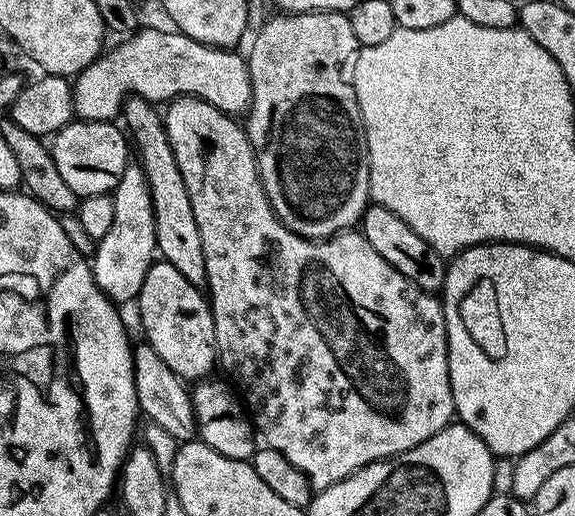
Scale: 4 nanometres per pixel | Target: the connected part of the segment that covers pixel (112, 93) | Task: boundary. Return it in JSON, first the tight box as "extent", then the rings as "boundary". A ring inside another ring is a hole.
{"extent":[73,28,252,122],"boundary":[[[139,28],[133,34],[123,37],[119,46],[107,49],[98,55],[98,59],[88,68],[84,68],[73,79],[74,88],[74,112],[83,122],[114,122],[121,115],[122,103],[126,101],[127,92],[134,92],[138,86],[138,78],[134,75],[134,57],[137,54],[154,54],[154,90],[145,91],[145,98],[155,104],[169,103],[172,98],[181,98],[183,94],[191,94],[197,98],[208,100],[216,108],[220,108],[225,114],[242,116],[249,111],[252,98],[252,84],[250,83],[250,67],[247,59],[242,58],[230,48],[220,46],[206,46],[203,42],[192,40],[187,34],[178,33],[177,29],[170,30],[145,30]],[[110,74],[118,74],[118,86],[122,90],[106,90],[106,81]]]}

